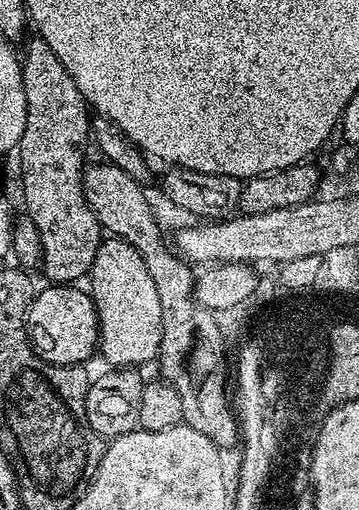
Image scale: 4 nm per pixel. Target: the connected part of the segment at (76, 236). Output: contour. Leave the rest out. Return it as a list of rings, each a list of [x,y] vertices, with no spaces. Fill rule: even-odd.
[[[38,36],[29,37],[23,43],[22,84],[26,92],[26,128],[22,132],[22,140],[18,147],[20,154],[20,182],[24,185],[24,206],[26,216],[34,220],[40,237],[42,251],[42,271],[52,284],[76,284],[80,277],[87,275],[94,264],[94,256],[98,252],[102,241],[102,227],[100,221],[94,216],[90,204],[86,204],[86,196],[82,188],[84,179],[84,145],[90,142],[90,107],[78,92],[78,84],[62,68],[62,60],[54,56],[50,44]]]

